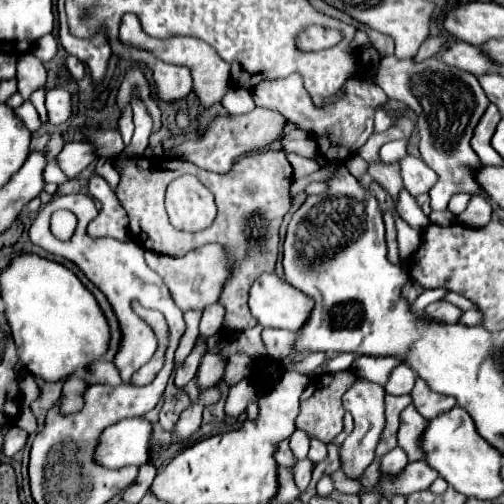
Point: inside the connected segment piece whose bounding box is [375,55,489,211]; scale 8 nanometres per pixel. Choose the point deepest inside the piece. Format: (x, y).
(447, 101)

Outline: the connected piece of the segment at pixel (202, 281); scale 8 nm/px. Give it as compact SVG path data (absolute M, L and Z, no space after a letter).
M209 243L199 249L189 251L183 257L167 257L153 251L145 251L147 265L165 281L171 291L175 305L183 311L187 309L205 309L207 305L215 303L225 287L225 283L233 275L233 257L221 243Z

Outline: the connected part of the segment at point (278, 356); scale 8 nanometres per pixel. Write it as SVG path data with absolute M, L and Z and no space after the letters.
M263 329L261 333L263 343L267 347L267 353L275 359L281 361L291 353L293 347L293 333L285 329Z

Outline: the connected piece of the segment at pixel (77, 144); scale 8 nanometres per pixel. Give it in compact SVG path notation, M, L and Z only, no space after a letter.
M69 141L57 155L61 171L69 177L77 177L85 167L97 159L97 147L91 141Z

